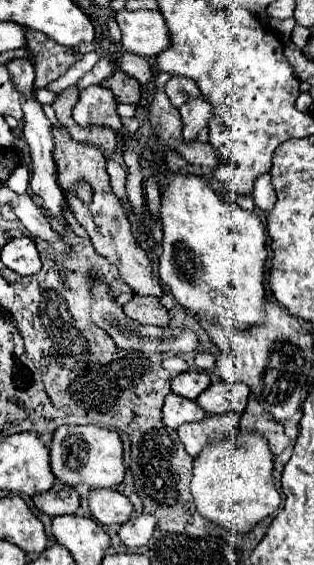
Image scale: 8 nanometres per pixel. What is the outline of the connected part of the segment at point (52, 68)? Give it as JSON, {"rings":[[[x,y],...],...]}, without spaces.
{"rings":[[[27,28],[27,50],[33,58],[33,66],[37,72],[37,88],[43,88],[63,76],[69,66],[81,58],[79,52],[57,44],[49,36],[43,36],[33,28]]]}

